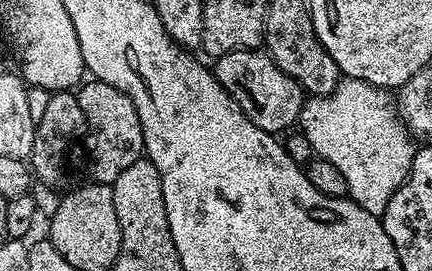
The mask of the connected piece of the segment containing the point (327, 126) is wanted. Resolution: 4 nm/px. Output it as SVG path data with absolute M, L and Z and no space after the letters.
M345 77L333 93L306 100L301 108L299 129L311 143L314 154L331 163L347 179L347 196L363 211L384 213L391 195L399 191L413 170L415 141L401 120L394 94L388 89Z

